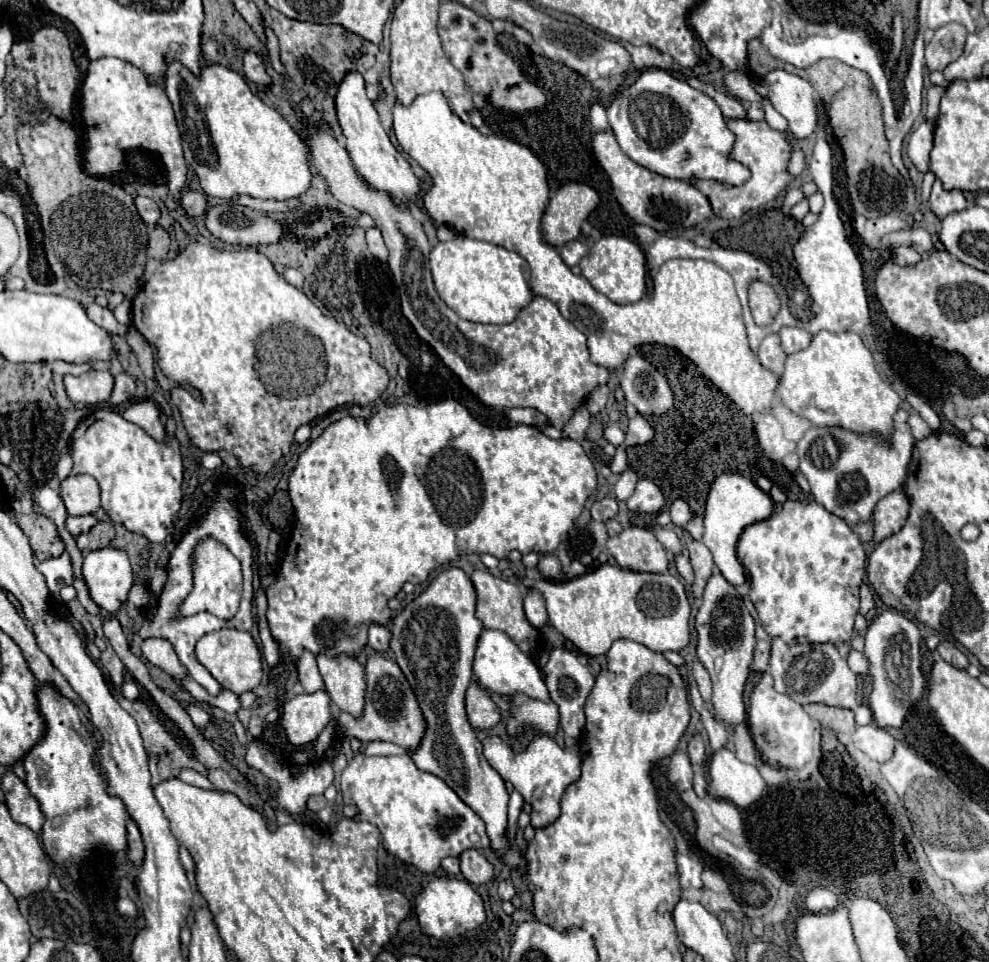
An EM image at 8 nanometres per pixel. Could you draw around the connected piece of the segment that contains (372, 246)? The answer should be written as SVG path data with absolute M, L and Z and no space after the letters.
M369 228L366 231L366 243L373 258L377 258L379 262L387 262L387 248L385 248L385 242L383 242L383 236L379 229Z

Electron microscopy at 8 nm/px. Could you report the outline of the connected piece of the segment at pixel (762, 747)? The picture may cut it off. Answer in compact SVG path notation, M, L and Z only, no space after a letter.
M769 672L761 674L761 680L757 682L757 686L749 696L747 722L749 722L749 734L753 736L755 748L767 764L781 766L781 768L803 768L811 758L815 722L807 716L801 704L793 702L789 696L779 694L773 688L773 678Z

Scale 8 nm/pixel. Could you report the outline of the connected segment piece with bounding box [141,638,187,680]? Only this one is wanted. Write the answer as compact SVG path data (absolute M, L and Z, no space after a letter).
M147 638L147 640L141 642L141 650L143 650L143 656L151 664L163 668L169 676L173 676L177 680L179 678L187 678L187 672L183 672L183 666L179 664L179 660L177 660L177 656L175 656L175 652L173 652L169 642Z

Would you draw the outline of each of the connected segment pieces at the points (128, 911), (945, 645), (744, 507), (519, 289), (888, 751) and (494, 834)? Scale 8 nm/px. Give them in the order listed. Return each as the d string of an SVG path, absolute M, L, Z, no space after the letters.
M119 898L119 900L115 902L115 908L117 908L117 912L119 912L121 916L135 916L135 914L137 914L137 906L135 906L133 900L129 900L129 898Z
M943 640L943 642L937 646L937 654L939 654L947 664L951 664L951 666L955 666L955 668L965 670L965 668L969 666L967 656L965 656L955 644L951 644L951 642L947 642L947 640Z
M725 472L723 476L715 478L715 482L711 486L711 492L709 492L709 498L707 498L707 504L705 504L703 544L713 554L715 566L719 568L723 578L727 582L731 582L733 586L745 584L745 570L739 564L737 554L735 554L739 534L745 530L745 526L755 524L759 520L765 520L771 514L773 514L773 500L769 498L769 494L759 490L749 478L745 478L737 472Z
M455 238L451 242L439 242L431 250L429 262L441 300L463 320L481 324L509 324L533 300L529 286L529 264L517 252L501 246L473 238Z
M877 724L857 726L853 734L853 744L879 764L885 764L887 760L891 760L895 750L895 738L887 730L879 728Z
M453 566L437 574L427 590L393 618L391 652L407 676L427 720L421 746L417 752L411 752L413 762L419 770L439 776L485 822L493 854L525 878L527 860L507 840L509 794L505 782L483 758L483 746L465 714L465 690L473 680L471 664L479 632L481 620L475 616L475 588L463 570Z

